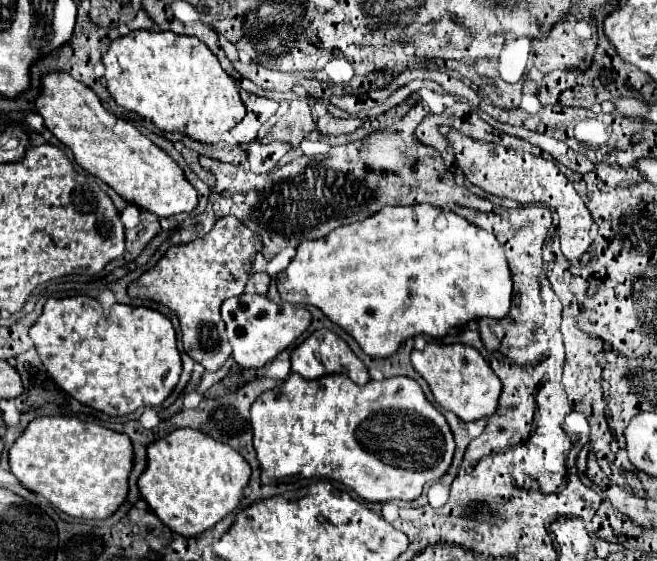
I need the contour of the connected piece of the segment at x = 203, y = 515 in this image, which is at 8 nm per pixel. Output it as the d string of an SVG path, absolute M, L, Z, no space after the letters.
M184 428L148 446L148 466L138 478L138 488L150 510L170 530L190 538L212 528L240 504L248 478L250 466L236 450L200 430Z

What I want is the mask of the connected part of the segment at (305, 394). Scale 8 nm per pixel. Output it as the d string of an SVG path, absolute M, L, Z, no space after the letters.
M326 328L312 332L300 346L296 346L290 360L294 372L276 388L260 394L250 408L250 424L254 434L252 442L262 468L262 484L274 484L276 480L294 476L318 476L342 482L366 502L410 502L422 494L426 482L438 480L448 470L454 456L454 436L446 418L426 400L416 380L406 376L384 378L382 382L370 380L362 360L340 336Z

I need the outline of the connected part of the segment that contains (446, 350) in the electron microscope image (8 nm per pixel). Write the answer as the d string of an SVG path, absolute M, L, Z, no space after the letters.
M428 342L424 350L412 350L412 366L428 382L434 400L442 408L454 412L460 420L472 422L494 414L502 384L476 348L468 344L438 346L436 342Z

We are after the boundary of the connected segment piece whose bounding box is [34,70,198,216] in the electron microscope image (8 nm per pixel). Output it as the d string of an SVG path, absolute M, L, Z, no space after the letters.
M56 70L42 76L42 92L36 98L36 112L44 118L44 126L72 150L74 160L86 172L104 180L126 202L154 212L156 216L172 216L192 212L198 204L196 190L184 178L180 166L132 124L106 112L100 98L68 72Z

